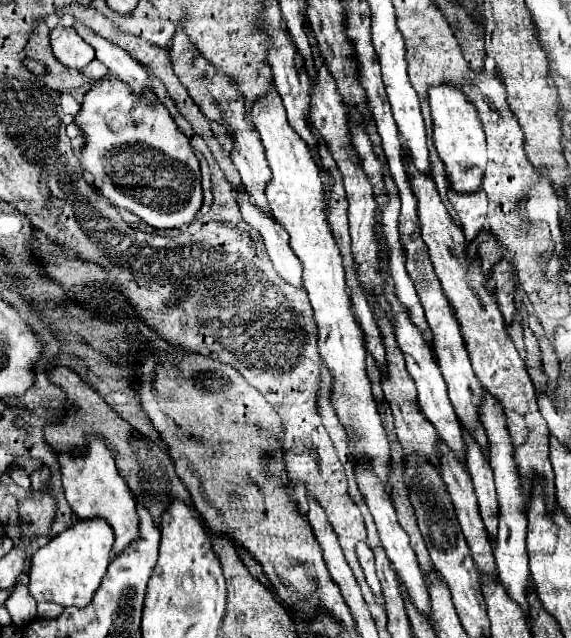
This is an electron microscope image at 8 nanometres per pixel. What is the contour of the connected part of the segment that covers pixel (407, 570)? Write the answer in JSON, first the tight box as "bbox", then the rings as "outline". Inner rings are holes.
{"bbox":[359,478,431,622],"outline":[[[363,478],[363,482],[359,482],[359,490],[361,494],[365,496],[367,500],[367,506],[375,518],[375,524],[377,524],[377,530],[379,530],[379,536],[381,536],[381,544],[397,572],[397,578],[403,582],[403,586],[407,588],[407,596],[411,600],[411,604],[417,608],[417,612],[427,618],[431,622],[431,598],[429,598],[429,592],[427,592],[427,584],[425,584],[425,578],[419,570],[419,564],[417,564],[417,558],[415,558],[415,552],[411,550],[409,546],[409,538],[407,538],[407,532],[401,528],[401,524],[397,522],[397,514],[395,514],[395,508],[391,506],[391,502],[387,502],[387,498],[383,498],[383,490],[379,490],[379,486],[375,486],[375,482],[371,482],[371,478]]]}

